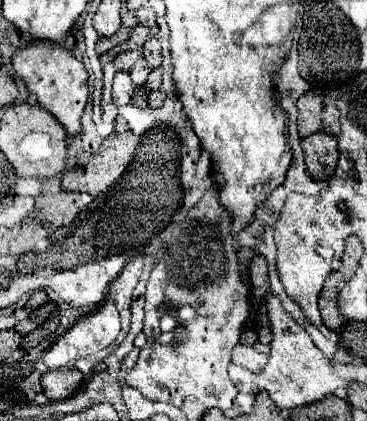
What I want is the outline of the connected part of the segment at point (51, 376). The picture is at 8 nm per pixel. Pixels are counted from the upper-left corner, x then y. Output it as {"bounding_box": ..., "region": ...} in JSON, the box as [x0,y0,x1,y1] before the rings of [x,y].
{"bounding_box":[41,369,83,401],"region":[[[55,369],[47,371],[41,379],[43,393],[49,401],[61,401],[75,395],[83,385],[83,375],[77,369]]]}

